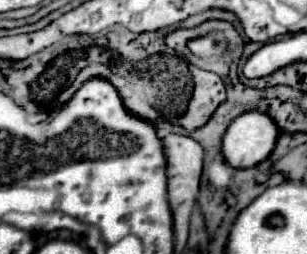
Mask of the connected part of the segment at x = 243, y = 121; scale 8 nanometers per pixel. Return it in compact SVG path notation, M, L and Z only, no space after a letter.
M246 111L238 115L224 133L224 159L236 169L254 167L272 153L278 135L280 127L270 115L262 111Z

